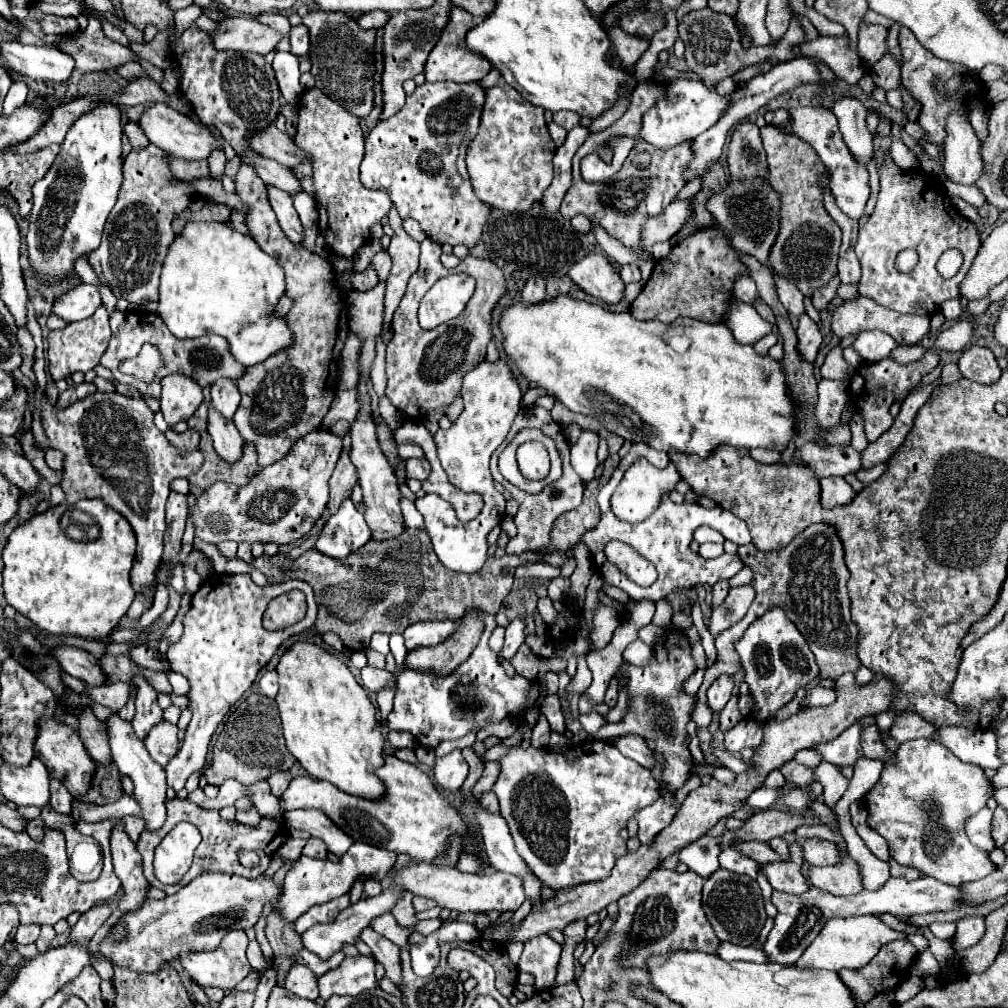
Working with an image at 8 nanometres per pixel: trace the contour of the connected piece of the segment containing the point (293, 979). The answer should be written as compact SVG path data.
M294 964L288 970L288 976L284 980L284 988L294 992L300 998L306 998L306 1000L316 1000L318 998L316 974L302 964Z

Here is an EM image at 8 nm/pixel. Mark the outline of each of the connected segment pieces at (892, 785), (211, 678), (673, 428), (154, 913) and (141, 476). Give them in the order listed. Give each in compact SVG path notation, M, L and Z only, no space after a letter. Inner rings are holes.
M928 738L902 742L896 750L896 760L896 764L884 766L878 784L864 796L868 808L868 826L888 842L890 856L904 866L914 866L922 874L952 886L960 886L964 882L980 880L992 874L996 864L990 860L990 854L976 848L964 832L964 820L984 808L994 792L992 782L984 776L984 770L980 766L962 762L946 746L940 746L936 740Z
M214 574L200 586L200 590L192 596L192 606L188 614L184 616L184 634L180 642L170 646L166 652L172 670L186 676L190 682L190 690L186 696L190 700L188 710L192 712L182 748L166 766L168 786L178 792L180 788L184 788L186 778L204 766L212 734L216 732L222 718L242 698L242 694L250 690L260 668L270 662L276 648L292 634L298 634L314 624L316 612L318 606L314 602L312 588L302 580L258 586L252 582L250 574ZM294 588L300 588L306 594L308 610L304 620L284 630L266 630L262 626L262 614L268 602Z
M558 294L552 300L544 300L540 304L524 304L516 302L508 308L502 310L498 328L502 332L502 350L512 358L512 362L518 366L520 374L534 386L544 388L548 394L552 394L556 400L560 400L568 410L580 412L586 416L594 416L602 422L602 426L622 438L630 438L634 442L646 442L656 450L668 452L670 448L688 452L688 454L698 454L706 458L716 446L728 444L734 448L786 448L790 438L794 436L794 408L792 402L788 400L788 390L784 382L784 370L782 364L772 360L770 356L758 356L752 346L738 344L730 332L730 328L722 322L700 322L692 318L678 318L672 324L662 324L662 322L640 322L630 316L630 312L608 312L602 306L588 304L584 300L568 298L566 294Z
M206 872L186 884L180 892L166 896L162 900L146 898L140 908L118 920L124 926L124 936L118 938L114 928L108 930L100 942L100 958L112 966L120 966L132 972L156 972L160 966L174 962L182 952L208 952L214 950L228 930L252 928L264 904L280 896L280 888L274 886L272 878L242 878L232 874Z
M96 392L66 410L50 408L44 400L42 426L50 448L64 452L62 490L66 492L66 502L76 504L78 500L100 496L110 508L120 512L132 524L138 538L132 586L136 592L152 586L162 560L170 480L200 470L204 464L200 446L190 452L180 452L154 426L154 412L146 402L126 398L118 392Z

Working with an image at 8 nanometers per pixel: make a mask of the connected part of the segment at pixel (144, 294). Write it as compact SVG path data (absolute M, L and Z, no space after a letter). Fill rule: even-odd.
M158 146L132 150L124 158L124 184L104 226L100 246L88 256L98 278L110 286L114 296L128 298L132 304L158 300L158 278L166 250L174 240L172 220L192 204L192 186L178 180L168 170L168 154Z

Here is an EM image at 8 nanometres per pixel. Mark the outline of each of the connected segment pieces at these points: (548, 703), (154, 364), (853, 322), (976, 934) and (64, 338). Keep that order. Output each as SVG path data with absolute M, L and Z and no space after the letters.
M548 694L540 702L540 710L548 718L552 732L558 732L558 734L566 732L566 724L564 724L564 716L562 716L562 710L560 710L560 698L558 698L558 694Z
M144 344L136 358L126 358L120 362L120 372L134 376L142 382L154 382L158 370L164 366L160 352L152 344Z
M858 294L858 298L846 300L832 310L830 328L832 328L832 334L838 336L840 340L846 336L852 336L852 334L866 332L866 330L882 330L882 332L890 334L898 346L916 346L930 332L930 318L928 316L904 316L900 312L880 306L878 302L872 302L872 298L862 298L862 294Z
M966 916L966 918L960 918L956 922L956 934L952 938L952 948L956 952L964 950L964 948L970 948L970 946L978 944L984 934L986 934L984 916Z
M102 306L90 318L66 324L62 330L50 330L48 334L48 358L50 358L50 376L54 382L62 378L70 378L74 372L88 372L92 370L98 360L102 358L104 350L110 342L110 326L108 326L108 310Z

